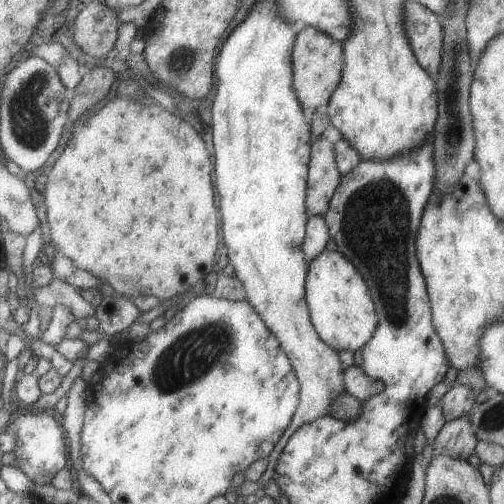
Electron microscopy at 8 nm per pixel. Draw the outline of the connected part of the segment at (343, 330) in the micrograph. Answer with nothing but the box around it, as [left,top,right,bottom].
[304,248,377,353]

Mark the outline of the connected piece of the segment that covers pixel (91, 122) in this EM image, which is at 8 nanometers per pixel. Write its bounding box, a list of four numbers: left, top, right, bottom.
[43,95,219,301]

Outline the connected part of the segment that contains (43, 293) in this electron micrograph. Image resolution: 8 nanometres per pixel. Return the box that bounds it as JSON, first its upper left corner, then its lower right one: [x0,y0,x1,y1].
[29,278,95,319]

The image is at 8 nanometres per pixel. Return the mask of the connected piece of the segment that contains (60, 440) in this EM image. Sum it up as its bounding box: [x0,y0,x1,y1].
[6,408,69,484]

